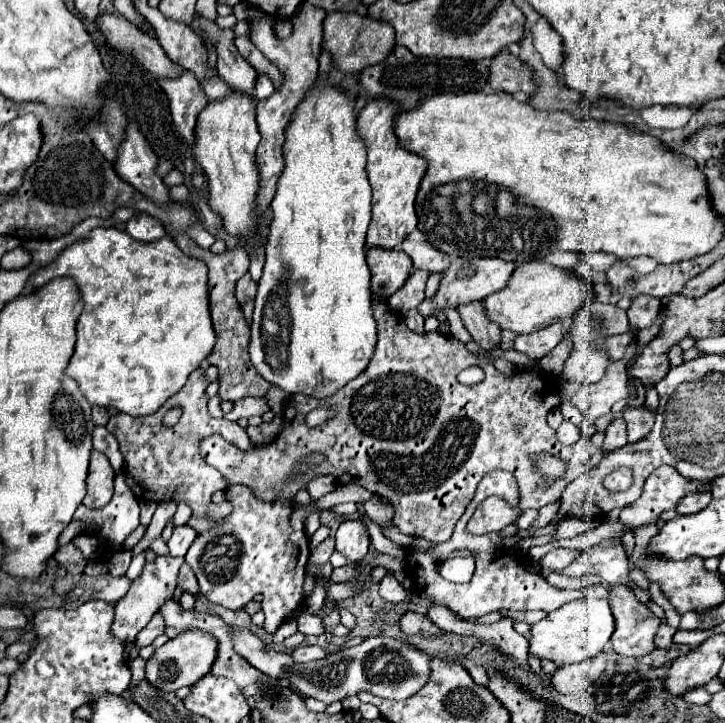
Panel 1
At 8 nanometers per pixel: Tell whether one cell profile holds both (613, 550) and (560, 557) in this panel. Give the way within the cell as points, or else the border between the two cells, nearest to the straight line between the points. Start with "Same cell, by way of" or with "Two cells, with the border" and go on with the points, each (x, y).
Two cells, with the border (562, 572), (580, 556), (580, 553)

